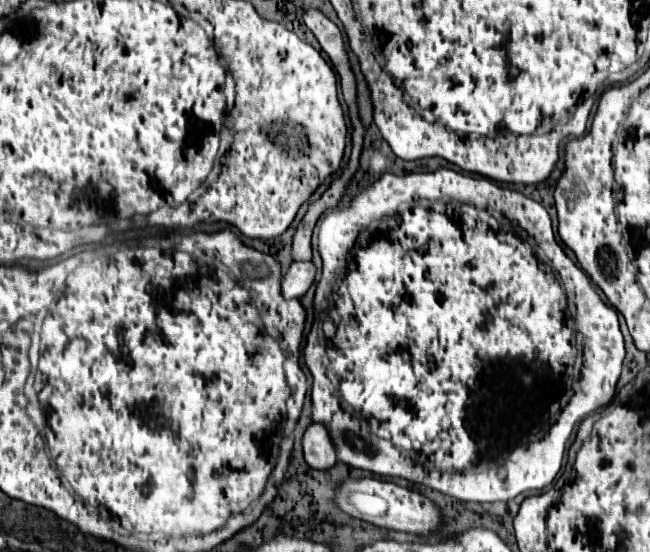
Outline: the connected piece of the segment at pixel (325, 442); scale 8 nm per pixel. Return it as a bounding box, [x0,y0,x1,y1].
[302,423,338,469]

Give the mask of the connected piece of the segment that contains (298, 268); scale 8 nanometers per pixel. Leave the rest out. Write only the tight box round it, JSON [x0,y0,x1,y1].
[282,261,316,297]

